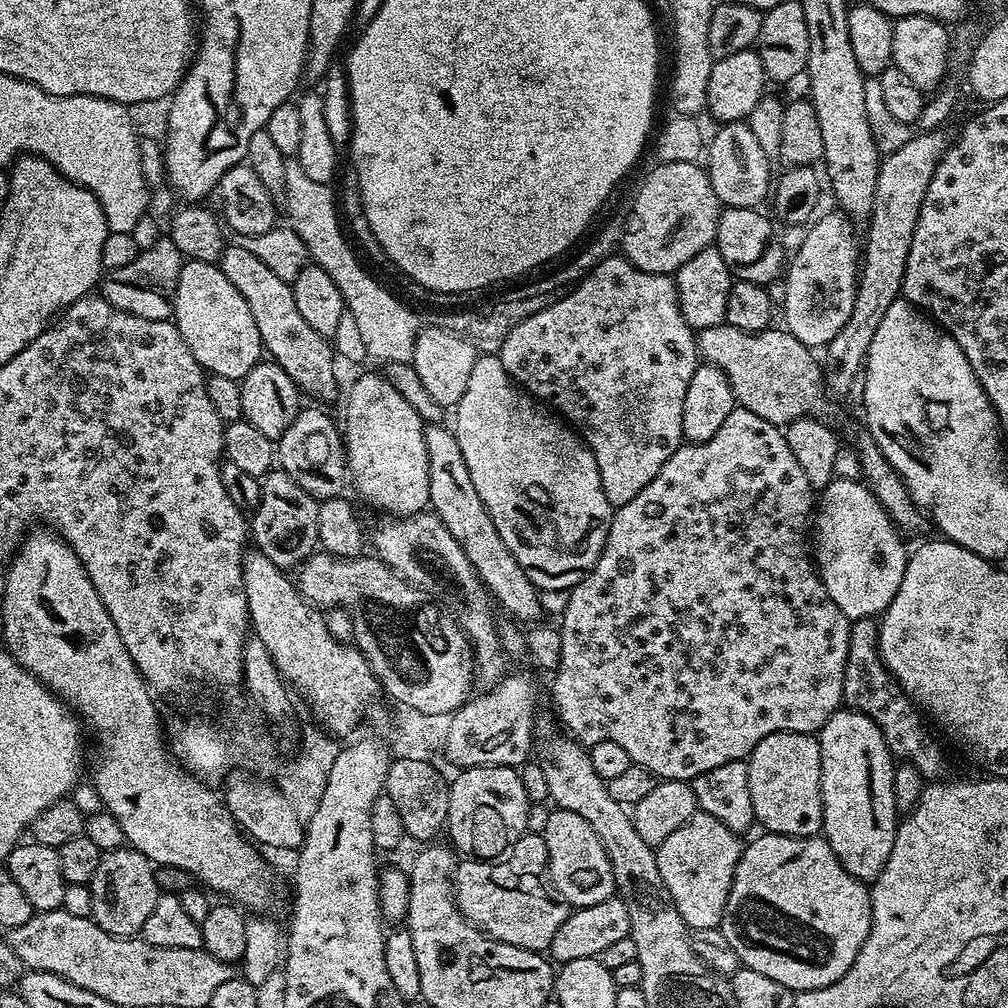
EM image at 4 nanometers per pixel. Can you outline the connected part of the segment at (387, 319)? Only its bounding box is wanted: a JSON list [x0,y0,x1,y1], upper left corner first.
[282,157,420,363]

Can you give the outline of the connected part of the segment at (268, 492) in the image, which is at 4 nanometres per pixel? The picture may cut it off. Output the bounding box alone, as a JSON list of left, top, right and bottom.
[250,470,320,570]

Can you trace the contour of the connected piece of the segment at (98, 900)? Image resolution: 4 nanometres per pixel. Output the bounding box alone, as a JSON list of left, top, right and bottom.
[91,846,162,937]

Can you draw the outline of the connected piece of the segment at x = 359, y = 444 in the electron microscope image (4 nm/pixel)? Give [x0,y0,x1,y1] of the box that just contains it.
[342,371,430,516]

